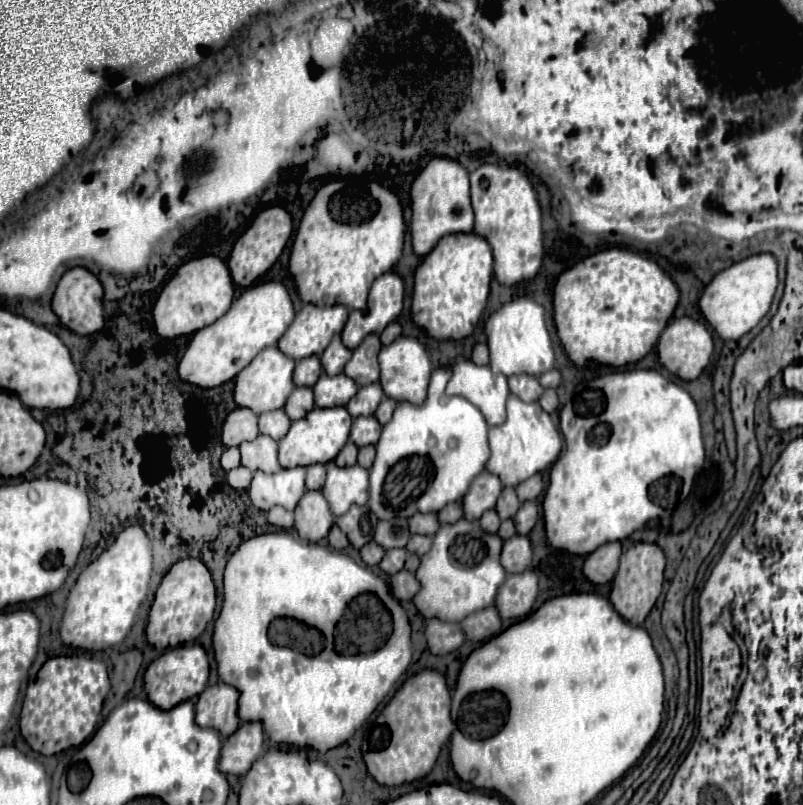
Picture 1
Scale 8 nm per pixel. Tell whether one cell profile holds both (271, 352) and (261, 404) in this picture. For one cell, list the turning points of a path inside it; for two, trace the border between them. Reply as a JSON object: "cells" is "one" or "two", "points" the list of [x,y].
{"cells":"one","points":[[267,380]]}

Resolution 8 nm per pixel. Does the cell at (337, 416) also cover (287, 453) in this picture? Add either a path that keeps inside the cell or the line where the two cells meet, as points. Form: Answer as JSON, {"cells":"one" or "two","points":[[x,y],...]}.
{"cells":"one","points":[[321,424]]}

